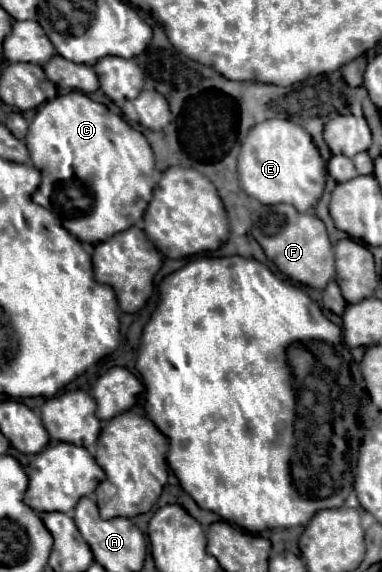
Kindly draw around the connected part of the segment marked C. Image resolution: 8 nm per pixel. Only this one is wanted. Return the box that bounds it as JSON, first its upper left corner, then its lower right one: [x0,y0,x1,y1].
[25,92,155,244]

